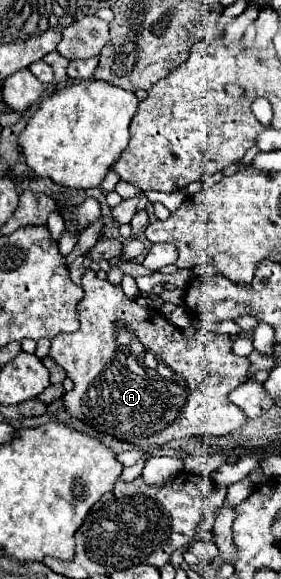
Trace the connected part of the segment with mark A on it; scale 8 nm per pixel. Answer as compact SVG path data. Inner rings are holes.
M91 268L85 270L81 286L85 288L85 296L79 302L81 328L51 340L51 358L63 366L67 376L75 382L73 392L63 396L67 410L75 418L91 420L97 430L139 448L149 448L149 444L163 446L185 436L227 436L247 424L243 410L235 408L227 396L233 388L247 382L251 364L249 358L233 354L233 342L227 334L197 332L185 336L183 330L173 326L155 308L143 308L135 300L129 300L119 284L115 286L109 280L99 280Z

